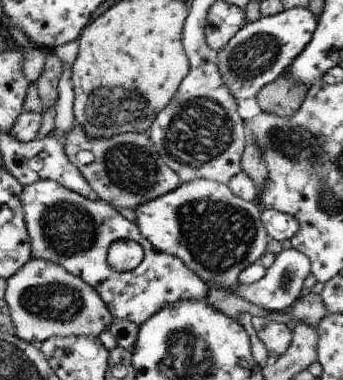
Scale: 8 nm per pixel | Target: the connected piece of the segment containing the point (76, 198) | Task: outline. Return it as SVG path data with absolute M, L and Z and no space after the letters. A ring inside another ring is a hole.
M40 180L32 185L22 187L20 195L23 214L25 217L25 228L29 235L29 245L31 245L31 259L43 259L51 261L55 265L63 267L68 273L79 277L99 293L107 309L113 318L119 321L131 321L141 327L147 319L159 313L163 307L171 307L177 301L201 301L206 299L210 286L203 282L199 275L196 275L179 260L169 253L164 253L155 249L143 235L139 232L137 225L128 221L117 209L98 199L88 199L79 193L74 193L59 185L54 180ZM121 239L132 240L139 243L144 250L144 259L131 271L117 273L109 267L107 263L107 251L111 243Z

